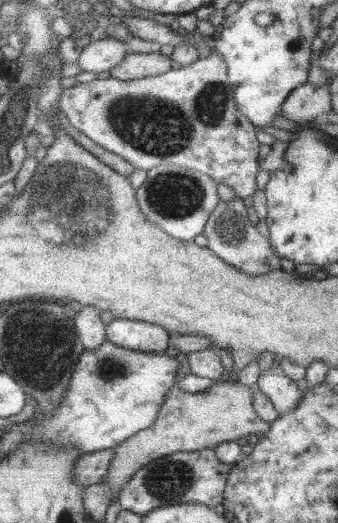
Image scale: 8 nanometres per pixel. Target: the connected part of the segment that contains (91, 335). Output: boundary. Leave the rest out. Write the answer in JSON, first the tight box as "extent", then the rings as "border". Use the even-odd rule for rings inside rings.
{"extent":[73,305,106,349],"border":[[[83,305],[77,314],[73,314],[73,322],[85,349],[97,348],[106,340],[106,325],[99,320],[98,308]]]}

